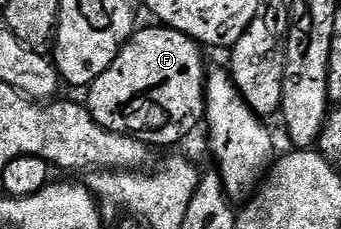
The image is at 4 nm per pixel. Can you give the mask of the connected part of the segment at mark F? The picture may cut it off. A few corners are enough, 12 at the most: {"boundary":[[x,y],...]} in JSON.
{"boundary":[[134,30],[87,87],[101,127],[149,148],[202,125],[203,50]]}

